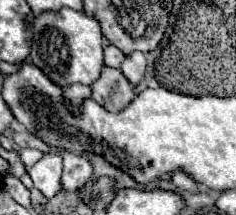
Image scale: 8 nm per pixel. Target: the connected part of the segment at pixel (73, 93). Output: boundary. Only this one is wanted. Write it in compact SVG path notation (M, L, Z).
M70 85L70 87L64 89L64 97L66 97L74 107L78 107L82 99L90 97L90 87L88 87L88 85Z

